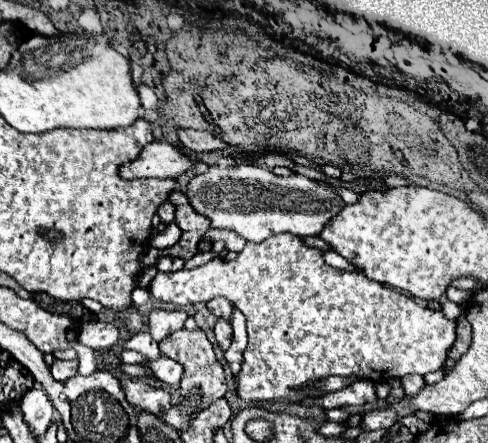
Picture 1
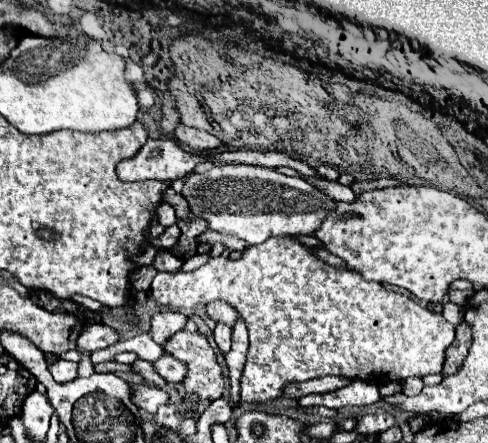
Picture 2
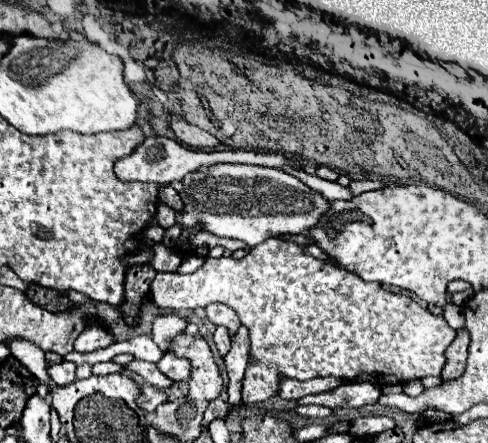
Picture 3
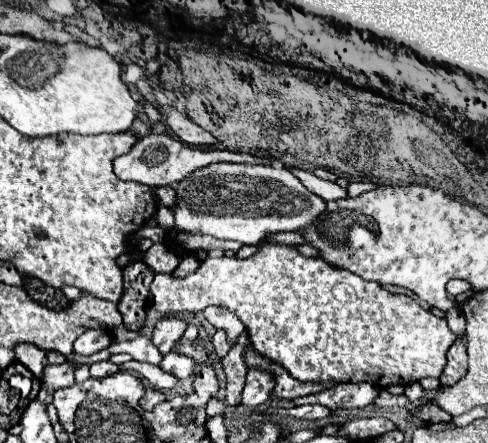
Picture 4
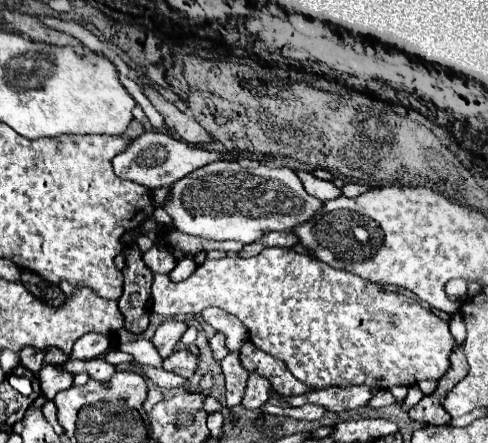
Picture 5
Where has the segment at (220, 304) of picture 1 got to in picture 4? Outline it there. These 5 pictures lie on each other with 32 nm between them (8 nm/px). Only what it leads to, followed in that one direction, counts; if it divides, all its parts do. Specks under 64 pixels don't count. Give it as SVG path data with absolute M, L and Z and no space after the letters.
M224 306L208 308L208 310L204 310L204 316L216 328L224 328L226 330L226 334L230 338L230 344L234 344L236 338L240 336L240 332L244 330L244 324L240 322L240 318L234 312L230 312L228 308L224 308Z

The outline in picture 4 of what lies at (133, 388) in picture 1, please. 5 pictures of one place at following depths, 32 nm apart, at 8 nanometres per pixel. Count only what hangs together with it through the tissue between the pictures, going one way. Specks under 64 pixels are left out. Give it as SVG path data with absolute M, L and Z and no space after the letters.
M148 386L148 388L146 388L146 394L140 398L140 406L142 406L146 412L150 412L150 410L154 410L156 404L160 404L160 402L164 402L164 400L166 400L166 394L164 394L162 390Z

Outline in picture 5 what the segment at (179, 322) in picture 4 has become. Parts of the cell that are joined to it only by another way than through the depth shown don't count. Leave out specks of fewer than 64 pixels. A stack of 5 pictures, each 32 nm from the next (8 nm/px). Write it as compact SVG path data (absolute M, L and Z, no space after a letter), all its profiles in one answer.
M164 320L158 328L156 334L152 338L152 344L156 346L156 350L160 352L162 358L170 356L176 348L176 344L180 342L182 334L186 332L186 322L178 322L178 320Z

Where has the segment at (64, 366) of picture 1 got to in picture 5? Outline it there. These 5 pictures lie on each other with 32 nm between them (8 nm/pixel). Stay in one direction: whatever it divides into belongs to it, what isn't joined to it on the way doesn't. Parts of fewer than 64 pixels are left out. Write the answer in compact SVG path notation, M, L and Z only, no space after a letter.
M44 366L38 374L40 378L40 386L42 386L42 394L52 400L52 396L64 388L72 386L72 374L68 370L64 370L64 366Z

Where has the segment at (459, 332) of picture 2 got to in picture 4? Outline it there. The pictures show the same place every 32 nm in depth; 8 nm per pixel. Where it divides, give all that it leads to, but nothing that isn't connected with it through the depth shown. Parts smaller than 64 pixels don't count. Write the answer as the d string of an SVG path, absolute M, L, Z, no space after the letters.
M466 336L456 338L456 342L450 346L446 358L448 358L448 364L440 376L442 386L454 384L454 380L460 380L466 372Z

